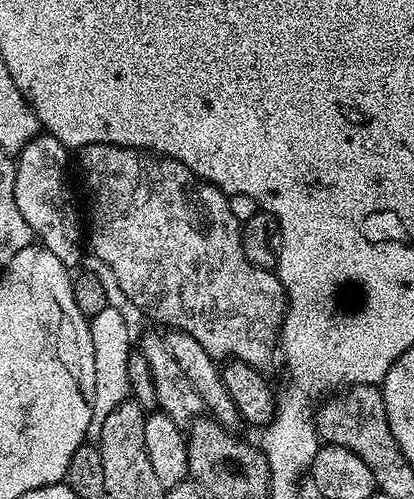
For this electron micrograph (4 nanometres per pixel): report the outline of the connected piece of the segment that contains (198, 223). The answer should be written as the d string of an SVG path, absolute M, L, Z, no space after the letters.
M90 144L79 147L80 174L84 177L84 190L88 193L88 210L86 214L86 242L92 245L91 253L99 258L110 271L118 290L121 290L138 309L149 314L156 322L168 326L169 331L181 330L198 340L202 348L217 360L235 360L245 362L255 370L263 371L272 361L277 361L280 345L280 329L284 326L284 311L288 308L288 296L284 292L284 284L279 273L263 270L250 260L246 260L246 252L242 252L242 224L230 212L229 195L225 194L215 182L205 182L203 178L190 172L186 164L167 156L157 156L151 152L133 150L130 146L115 146L114 144Z

